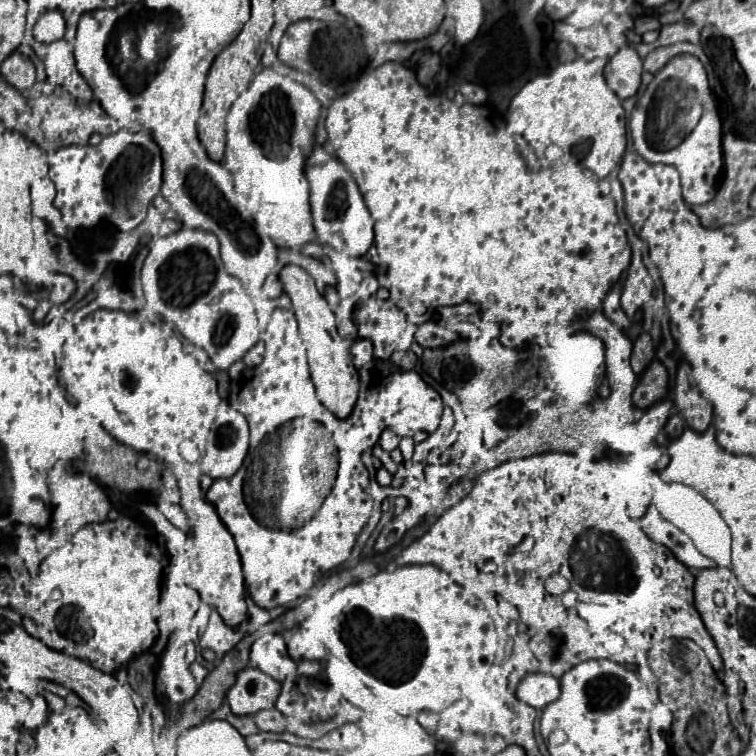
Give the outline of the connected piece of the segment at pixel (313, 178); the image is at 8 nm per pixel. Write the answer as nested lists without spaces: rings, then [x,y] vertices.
[[[316,144],[306,160],[304,176],[310,182],[310,204],[318,242],[334,248],[346,248],[346,244],[352,242],[352,256],[364,256],[374,242],[374,220],[352,174],[332,154]]]

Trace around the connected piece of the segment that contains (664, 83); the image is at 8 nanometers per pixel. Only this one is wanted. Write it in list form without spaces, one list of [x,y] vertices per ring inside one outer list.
[[[692,54],[674,56],[638,96],[630,116],[636,152],[650,164],[670,164],[680,172],[686,204],[706,204],[716,194],[722,172],[722,122],[704,64]]]

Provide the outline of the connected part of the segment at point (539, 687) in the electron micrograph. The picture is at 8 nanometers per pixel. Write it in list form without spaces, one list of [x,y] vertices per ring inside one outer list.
[[[544,672],[526,674],[516,686],[516,700],[536,710],[542,710],[560,696],[560,684],[554,676]]]

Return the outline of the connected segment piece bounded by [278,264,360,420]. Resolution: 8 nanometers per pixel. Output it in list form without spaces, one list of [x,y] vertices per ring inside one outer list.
[[[286,264],[278,272],[278,280],[282,284],[282,292],[292,300],[292,312],[298,320],[300,332],[306,342],[308,350],[308,364],[312,382],[316,386],[316,394],[320,402],[340,420],[346,420],[358,402],[358,388],[360,388],[360,374],[354,368],[348,352],[348,342],[344,342],[336,332],[336,316],[332,314],[326,298],[314,286],[312,276],[296,264]]]

